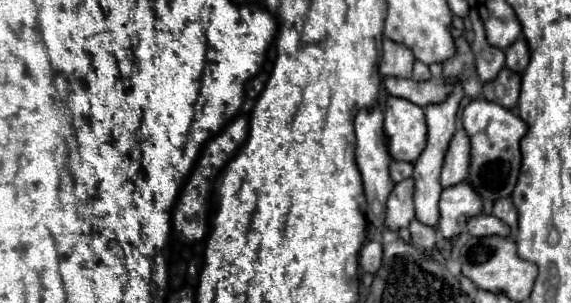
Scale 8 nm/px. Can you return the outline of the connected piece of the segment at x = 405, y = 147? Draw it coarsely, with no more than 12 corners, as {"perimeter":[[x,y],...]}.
{"perimeter":[[388,97],[392,159],[414,163],[426,143],[422,107]]}

